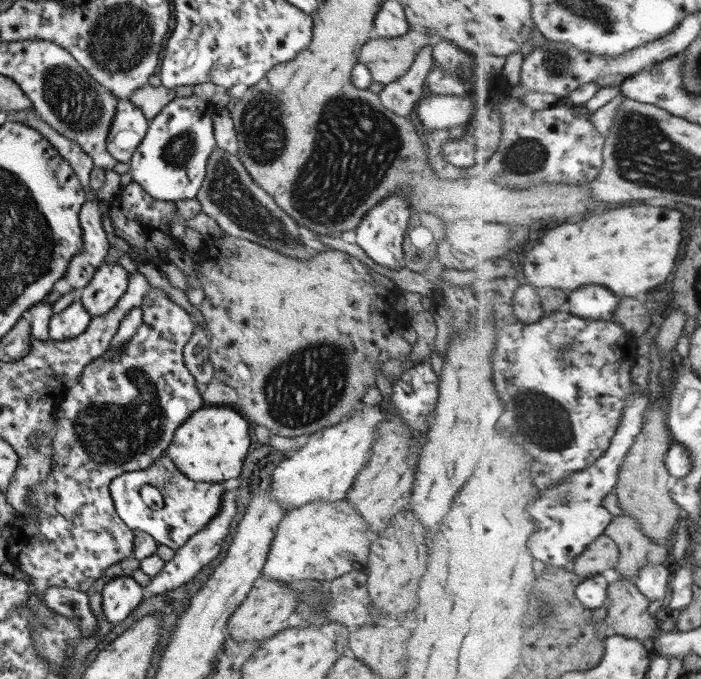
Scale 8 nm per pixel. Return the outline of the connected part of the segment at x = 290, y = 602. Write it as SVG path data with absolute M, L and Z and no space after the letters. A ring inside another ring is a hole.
M260 576L251 586L251 591L237 606L231 614L225 626L225 634L235 642L259 641L272 637L277 631L287 626L287 619L295 611L298 603L298 592L287 588L283 582L267 580L265 576Z

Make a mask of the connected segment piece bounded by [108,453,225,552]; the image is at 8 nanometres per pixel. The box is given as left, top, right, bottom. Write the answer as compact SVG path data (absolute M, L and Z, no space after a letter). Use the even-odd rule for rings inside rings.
M164 453L149 468L119 474L111 479L108 486L114 511L127 528L149 534L158 546L167 546L174 552L216 516L224 490L219 483L189 480L174 467ZM143 484L157 488L163 501L160 509L151 510L141 501L138 490Z

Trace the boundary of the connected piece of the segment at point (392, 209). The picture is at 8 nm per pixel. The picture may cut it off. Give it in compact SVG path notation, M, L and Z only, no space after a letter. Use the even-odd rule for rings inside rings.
M401 190L401 192L393 194L393 196L389 196L389 198L383 198L381 204L373 206L367 214L364 214L365 218L361 218L355 230L355 244L357 244L373 262L385 266L385 268L396 270L404 267L402 259L402 238L406 233L409 220L409 206L407 206L407 202L405 202L405 193L403 193L403 191L407 190Z

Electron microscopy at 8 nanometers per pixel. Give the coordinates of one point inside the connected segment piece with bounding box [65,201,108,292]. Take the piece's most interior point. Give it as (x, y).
(81, 267)

